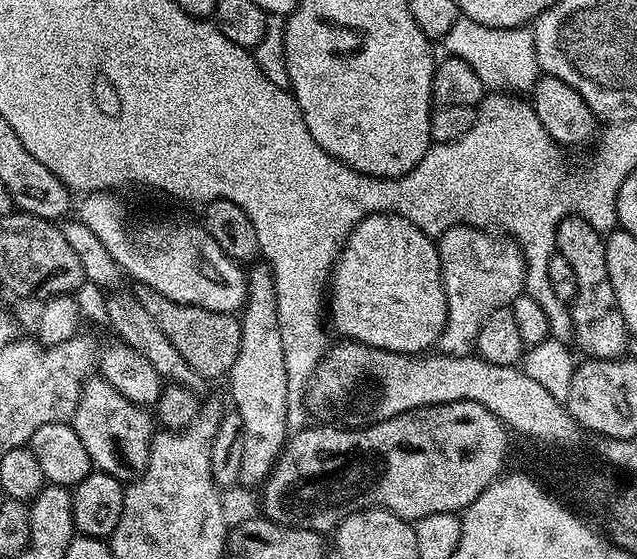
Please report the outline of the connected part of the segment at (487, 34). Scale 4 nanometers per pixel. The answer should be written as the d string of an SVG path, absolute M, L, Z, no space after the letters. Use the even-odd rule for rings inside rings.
M458 16L455 27L447 31L443 42L444 52L450 57L463 59L483 79L486 90L494 93L525 95L532 90L541 68L535 55L535 39L532 28L500 29L475 23L470 17Z

